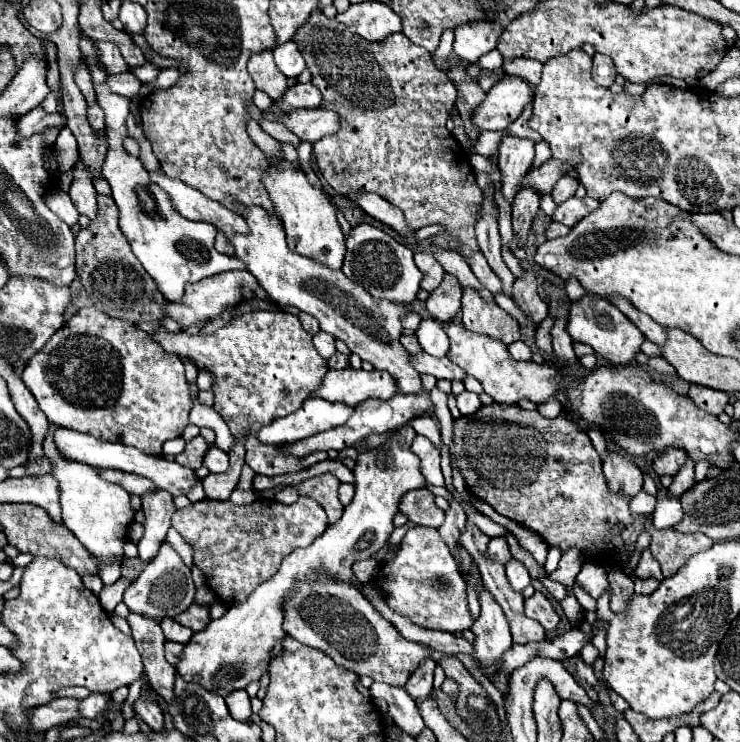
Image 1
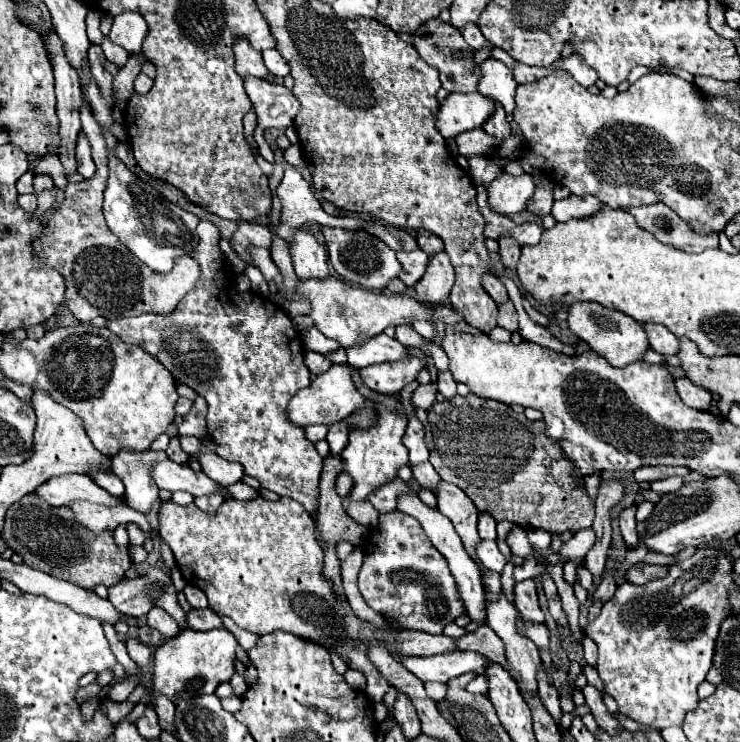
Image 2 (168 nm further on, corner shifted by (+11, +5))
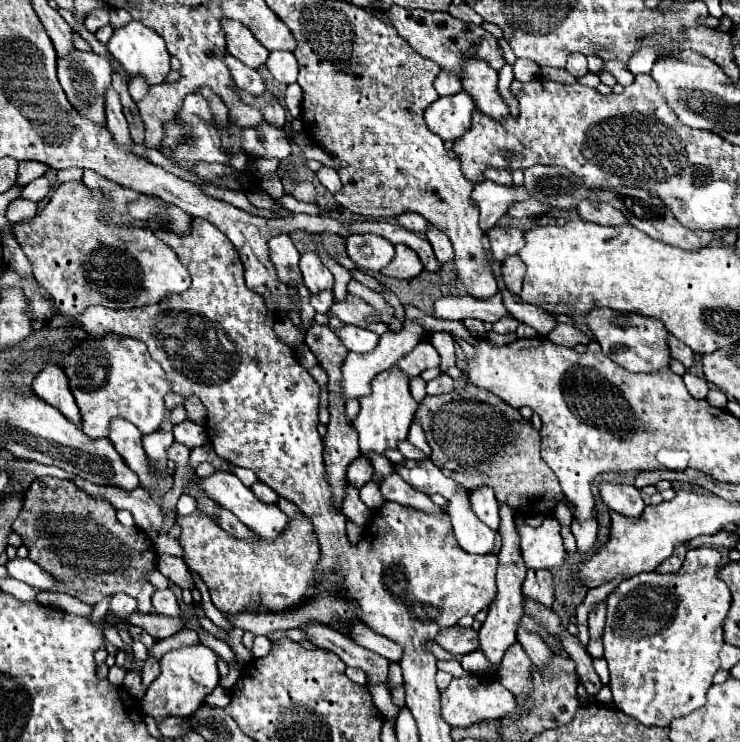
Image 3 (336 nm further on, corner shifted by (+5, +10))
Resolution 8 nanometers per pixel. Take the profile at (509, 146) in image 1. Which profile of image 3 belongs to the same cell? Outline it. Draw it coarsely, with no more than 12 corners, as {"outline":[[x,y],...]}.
{"outline":[[470,56],[464,90],[494,120],[510,108],[498,92],[498,72]]}

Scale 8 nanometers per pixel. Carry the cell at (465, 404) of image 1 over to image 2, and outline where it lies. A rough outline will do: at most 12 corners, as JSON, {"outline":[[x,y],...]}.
{"outline":[[438,371],[436,385],[446,399],[456,395],[450,371]]}

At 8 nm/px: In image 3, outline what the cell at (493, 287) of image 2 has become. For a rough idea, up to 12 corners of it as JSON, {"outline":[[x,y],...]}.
{"outline":[[506,288],[502,302],[520,322],[546,336],[556,320]]}

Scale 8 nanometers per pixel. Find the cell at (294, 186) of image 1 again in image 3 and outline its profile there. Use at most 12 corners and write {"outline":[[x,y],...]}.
{"outline":[[304,252],[300,270],[310,292],[330,290],[332,272],[316,252]]}

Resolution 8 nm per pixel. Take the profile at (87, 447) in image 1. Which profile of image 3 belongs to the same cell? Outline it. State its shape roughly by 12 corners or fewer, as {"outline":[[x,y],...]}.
{"outline":[[214,472],[196,482],[266,540],[288,522],[234,474]]}

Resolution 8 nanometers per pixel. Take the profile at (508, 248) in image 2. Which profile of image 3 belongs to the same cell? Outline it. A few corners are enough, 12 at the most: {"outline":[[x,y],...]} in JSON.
{"outline":[[518,254],[502,264],[506,288],[520,292],[524,278],[524,262]]}

